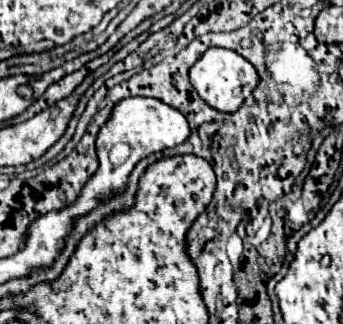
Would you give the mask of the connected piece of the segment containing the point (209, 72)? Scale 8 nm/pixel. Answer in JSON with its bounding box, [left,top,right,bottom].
[190,48,260,112]

